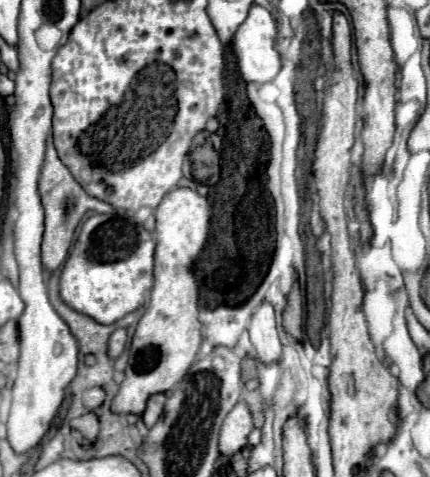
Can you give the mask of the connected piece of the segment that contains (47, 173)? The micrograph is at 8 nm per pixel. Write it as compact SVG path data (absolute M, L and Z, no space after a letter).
M48 139L48 145L46 145L46 159L42 165L42 175L40 175L40 195L42 195L42 205L46 211L46 229L44 229L44 239L42 239L42 265L46 271L54 271L66 261L74 229L78 227L80 219L90 209L90 205L94 205L94 201L90 195L86 195L86 191L82 191L82 187L78 187L68 167L58 159L52 139Z

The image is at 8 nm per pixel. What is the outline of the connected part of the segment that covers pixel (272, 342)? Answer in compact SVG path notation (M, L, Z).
M264 301L256 309L256 313L252 315L248 333L250 333L250 341L252 341L260 361L264 361L264 363L278 361L278 357L282 353L282 345L280 345L280 337L278 337L278 329L276 329L274 309L270 303Z

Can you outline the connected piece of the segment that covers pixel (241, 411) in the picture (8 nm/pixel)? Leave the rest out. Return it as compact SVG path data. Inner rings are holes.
M244 403L236 405L230 411L230 415L226 415L222 429L220 429L220 439L218 439L220 455L230 459L234 453L244 449L248 445L248 433L252 429L254 429L254 425L252 425L250 409Z

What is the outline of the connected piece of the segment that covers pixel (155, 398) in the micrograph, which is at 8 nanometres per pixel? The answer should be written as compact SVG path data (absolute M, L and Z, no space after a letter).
M162 393L152 395L152 397L148 399L146 411L144 411L144 415L142 415L142 419L144 419L144 423L146 423L148 429L154 427L154 423L160 419L160 415L162 415L162 411L164 411L164 403L166 403L166 397L164 397Z

